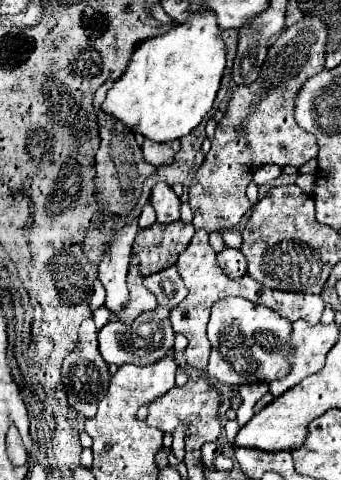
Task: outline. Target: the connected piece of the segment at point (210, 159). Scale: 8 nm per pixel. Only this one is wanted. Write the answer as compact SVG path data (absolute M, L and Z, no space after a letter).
M305 17L285 29L269 47L267 59L255 83L233 87L229 107L215 129L209 155L189 187L189 207L195 215L195 229L211 233L237 227L241 217L253 207L245 189L257 167L263 163L301 167L317 157L317 139L295 123L293 105L299 87L303 87L309 77L325 69L325 41L325 25L315 17Z

